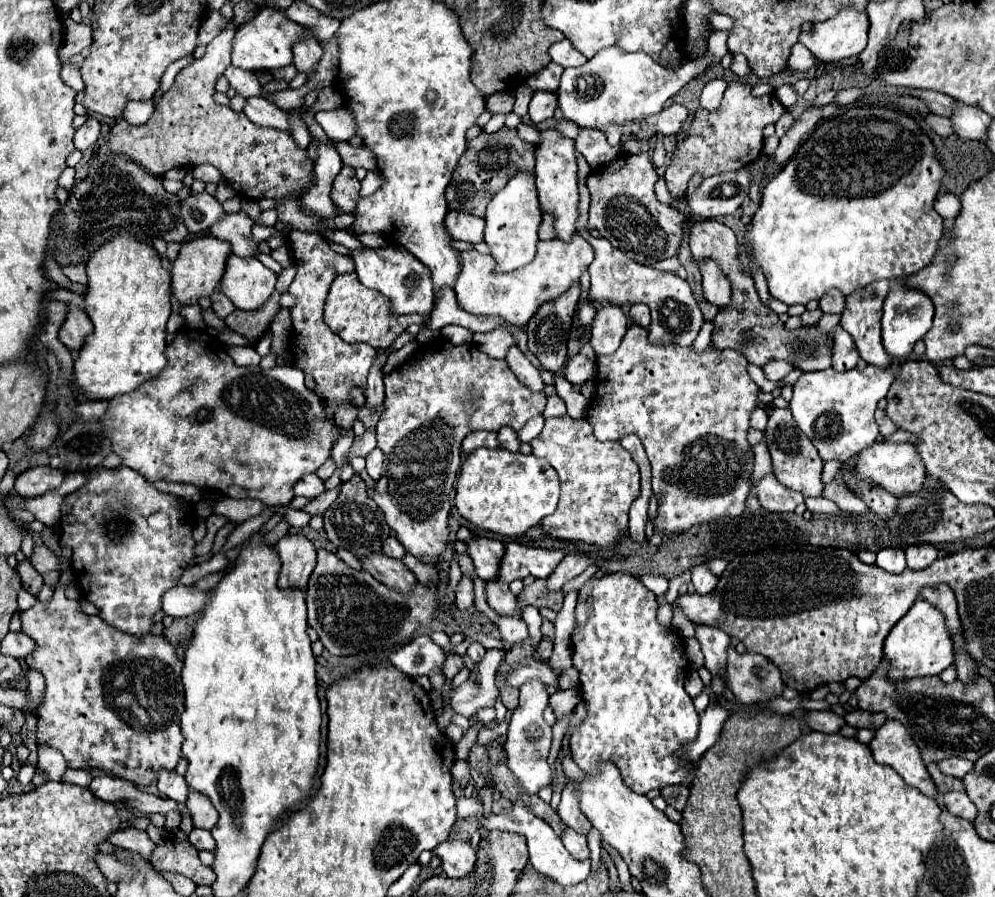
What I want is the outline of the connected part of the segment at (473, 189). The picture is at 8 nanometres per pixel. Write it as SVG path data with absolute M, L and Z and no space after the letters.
M502 128L494 134L482 132L474 140L468 142L466 152L462 154L458 168L454 170L452 182L446 188L446 202L450 210L468 212L472 216L484 218L486 204L494 198L494 194L506 186L506 182L518 172L534 170L534 144L522 142L518 132L512 128Z

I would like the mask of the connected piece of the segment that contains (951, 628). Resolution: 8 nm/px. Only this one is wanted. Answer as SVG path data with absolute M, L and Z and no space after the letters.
M938 584L934 588L922 588L922 598L946 616L948 632L954 638L960 632L960 618L958 618L958 610L956 610L954 592L950 588L946 588L946 584Z

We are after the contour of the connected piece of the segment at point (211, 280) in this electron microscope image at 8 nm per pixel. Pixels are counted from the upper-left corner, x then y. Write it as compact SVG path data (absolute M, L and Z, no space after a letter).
M200 236L190 242L184 242L180 248L178 258L172 264L172 294L180 304L196 304L200 298L210 296L214 288L220 284L224 274L226 258L230 256L232 248L224 240L214 236Z

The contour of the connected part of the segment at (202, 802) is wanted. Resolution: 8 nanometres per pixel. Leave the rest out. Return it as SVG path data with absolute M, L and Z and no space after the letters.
M192 792L188 794L188 812L192 816L192 822L194 822L194 828L204 828L204 830L212 830L218 822L218 814L214 810L214 806L210 804L210 800L206 796L200 796L198 792Z

